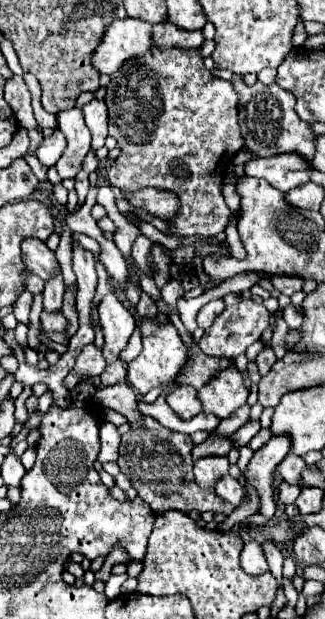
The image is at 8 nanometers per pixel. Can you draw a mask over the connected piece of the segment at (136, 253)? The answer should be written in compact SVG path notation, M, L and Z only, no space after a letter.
M139 235L132 245L131 254L138 266L148 275L153 276L146 259L151 246L152 241L149 238L144 235Z

